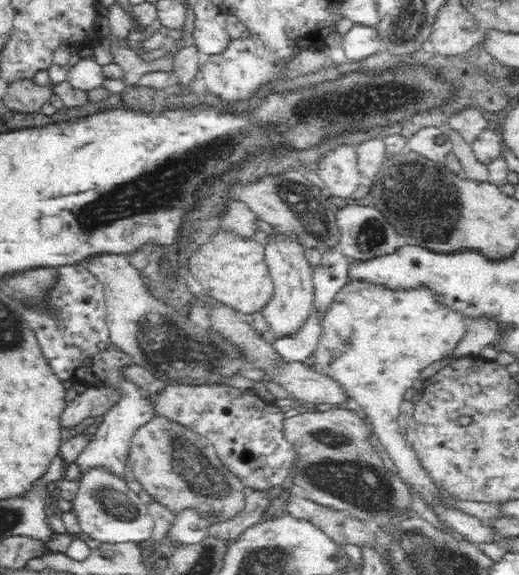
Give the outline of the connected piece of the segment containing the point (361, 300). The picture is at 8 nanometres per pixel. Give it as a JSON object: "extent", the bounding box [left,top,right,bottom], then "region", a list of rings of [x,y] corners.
{"extent":[314,281,503,545],"region":[[[349,281],[335,295],[331,306],[322,318],[322,333],[319,337],[317,350],[314,352],[314,360],[315,367],[337,381],[346,396],[359,404],[371,425],[375,427],[379,442],[397,467],[397,476],[405,484],[419,492],[425,502],[432,504],[436,515],[447,526],[464,534],[468,540],[472,540],[474,544],[478,545],[479,542],[490,542],[503,536],[493,532],[491,527],[483,525],[480,519],[461,511],[455,511],[455,509],[449,509],[443,503],[435,503],[435,498],[443,498],[443,494],[437,491],[434,482],[422,469],[421,463],[417,459],[417,453],[406,442],[406,438],[401,434],[399,424],[397,424],[401,414],[399,408],[403,402],[403,396],[413,386],[413,382],[419,378],[419,370],[449,356],[449,352],[457,346],[461,336],[465,334],[465,330],[467,330],[465,324],[467,324],[465,318],[459,312],[449,312],[449,308],[439,304],[435,300],[433,292],[429,292],[429,288],[417,288],[413,292],[391,292],[391,290],[375,286],[373,283]]]}

